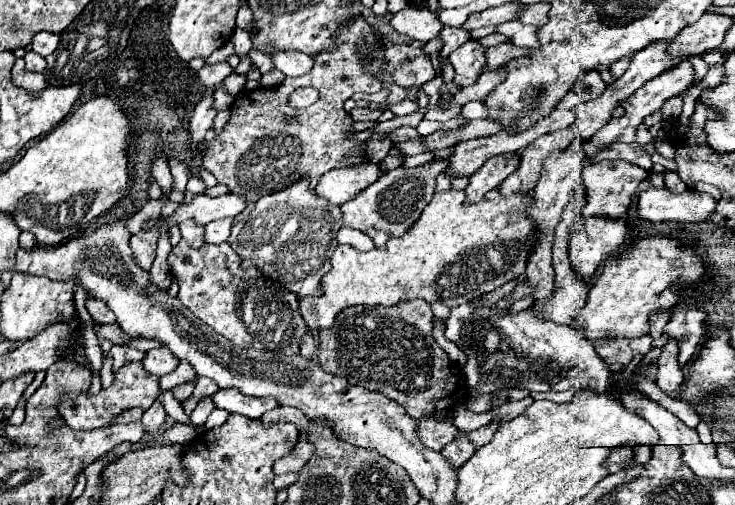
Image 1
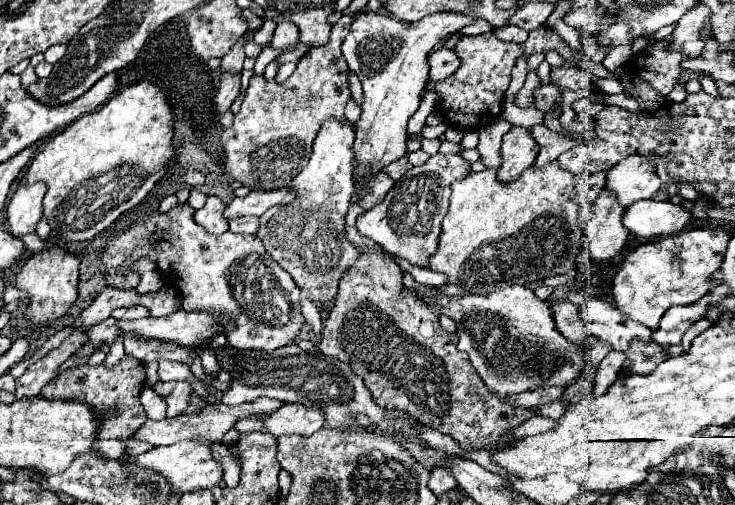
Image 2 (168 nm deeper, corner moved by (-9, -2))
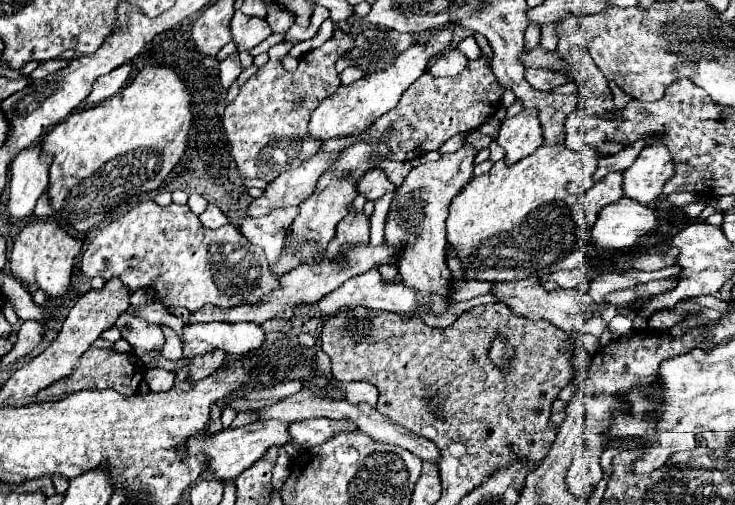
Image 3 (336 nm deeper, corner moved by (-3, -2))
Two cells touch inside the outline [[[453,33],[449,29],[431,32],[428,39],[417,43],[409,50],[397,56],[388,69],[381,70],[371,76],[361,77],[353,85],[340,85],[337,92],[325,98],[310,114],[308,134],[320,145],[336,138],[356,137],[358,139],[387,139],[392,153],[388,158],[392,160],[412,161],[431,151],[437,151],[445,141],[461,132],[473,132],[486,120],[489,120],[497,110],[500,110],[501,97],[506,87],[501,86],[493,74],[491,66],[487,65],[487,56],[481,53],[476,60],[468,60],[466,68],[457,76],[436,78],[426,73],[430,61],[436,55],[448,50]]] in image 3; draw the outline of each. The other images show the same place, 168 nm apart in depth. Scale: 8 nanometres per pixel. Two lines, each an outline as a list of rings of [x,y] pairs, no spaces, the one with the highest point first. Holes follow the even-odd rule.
[[[449,29],[435,30],[431,32],[428,39],[422,41],[422,43],[417,43],[417,45],[397,56],[388,69],[371,74],[371,76],[361,77],[353,85],[340,85],[335,94],[325,98],[310,114],[308,134],[311,139],[314,139],[320,145],[325,145],[332,139],[358,138],[366,133],[377,118],[397,106],[409,85],[413,84],[423,73],[426,73],[432,58],[448,50],[453,37],[454,35]]]
[[[481,53],[476,60],[468,60],[466,68],[457,76],[436,78],[423,73],[403,93],[397,106],[382,114],[366,133],[358,139],[387,139],[392,160],[412,161],[431,151],[437,151],[445,141],[461,132],[473,132],[497,110],[506,87],[501,86],[487,65],[487,56]]]

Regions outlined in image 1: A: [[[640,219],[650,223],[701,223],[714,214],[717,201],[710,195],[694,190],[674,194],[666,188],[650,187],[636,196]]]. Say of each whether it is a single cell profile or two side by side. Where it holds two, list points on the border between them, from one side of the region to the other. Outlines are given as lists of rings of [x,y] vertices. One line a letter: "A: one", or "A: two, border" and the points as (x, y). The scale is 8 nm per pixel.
A: one

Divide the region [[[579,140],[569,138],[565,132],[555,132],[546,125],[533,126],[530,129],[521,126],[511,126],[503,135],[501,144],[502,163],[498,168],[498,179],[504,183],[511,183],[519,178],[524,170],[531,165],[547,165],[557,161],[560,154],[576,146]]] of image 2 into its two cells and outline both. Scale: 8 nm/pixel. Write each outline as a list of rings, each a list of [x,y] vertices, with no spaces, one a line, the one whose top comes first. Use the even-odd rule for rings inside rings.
[[[513,125],[503,135],[500,149],[502,163],[498,168],[498,179],[504,183],[511,183],[534,165],[540,150],[529,128]]]
[[[538,125],[530,128],[532,138],[539,146],[538,156],[534,165],[542,166],[557,161],[560,154],[570,150],[579,143],[579,140],[569,138],[565,132],[555,132],[546,125]]]

